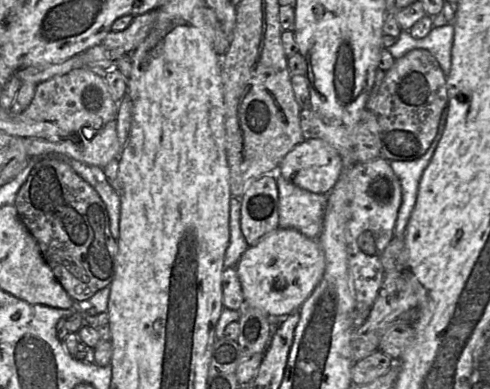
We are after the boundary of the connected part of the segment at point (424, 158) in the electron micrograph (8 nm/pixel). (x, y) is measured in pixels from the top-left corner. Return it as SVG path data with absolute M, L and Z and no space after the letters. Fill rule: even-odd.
M447 104L442 111L438 132L428 150L421 157L411 161L388 161L400 181L402 192L402 202L394 226L394 237L404 236L406 226L416 204L420 179L440 141L446 118Z

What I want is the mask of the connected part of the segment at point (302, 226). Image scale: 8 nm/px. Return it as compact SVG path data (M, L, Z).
M277 172L279 227L293 228L317 239L323 228L327 194L313 193L287 181Z

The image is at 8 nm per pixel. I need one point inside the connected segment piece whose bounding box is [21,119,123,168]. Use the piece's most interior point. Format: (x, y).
(104, 146)

